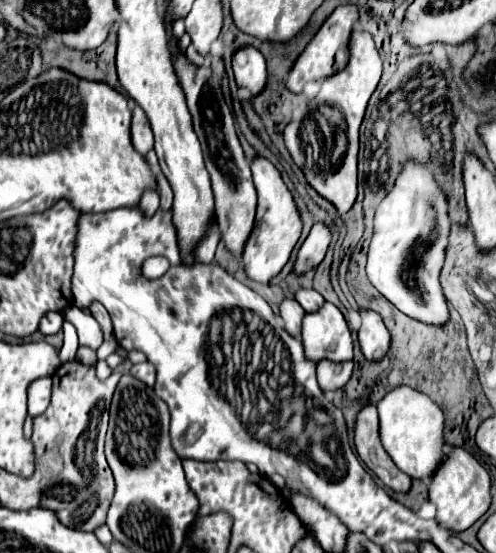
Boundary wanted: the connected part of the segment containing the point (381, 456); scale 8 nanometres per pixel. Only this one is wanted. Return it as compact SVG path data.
M368 405L360 411L356 423L356 451L360 459L366 463L368 469L376 473L376 477L398 493L408 493L412 487L412 479L400 471L380 441L380 423L378 423L378 409Z

